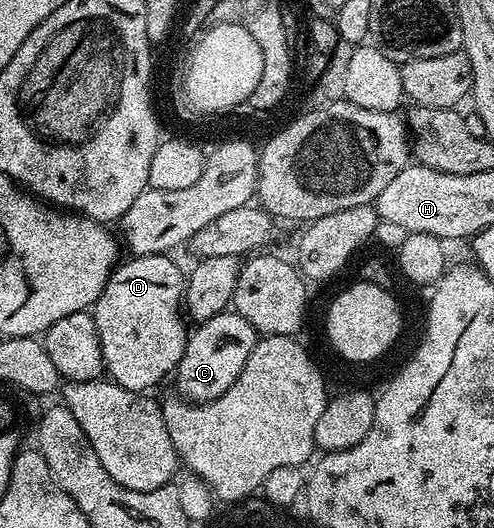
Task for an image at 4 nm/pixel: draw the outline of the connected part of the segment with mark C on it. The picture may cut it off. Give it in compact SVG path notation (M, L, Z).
M235 312L214 316L199 323L195 329L188 335L184 355L174 374L176 386L181 390L177 391L192 404L209 402L222 396L222 392L226 392L226 388L238 380L242 368L246 368L246 360L250 360L250 352L254 352L258 341L255 328Z

